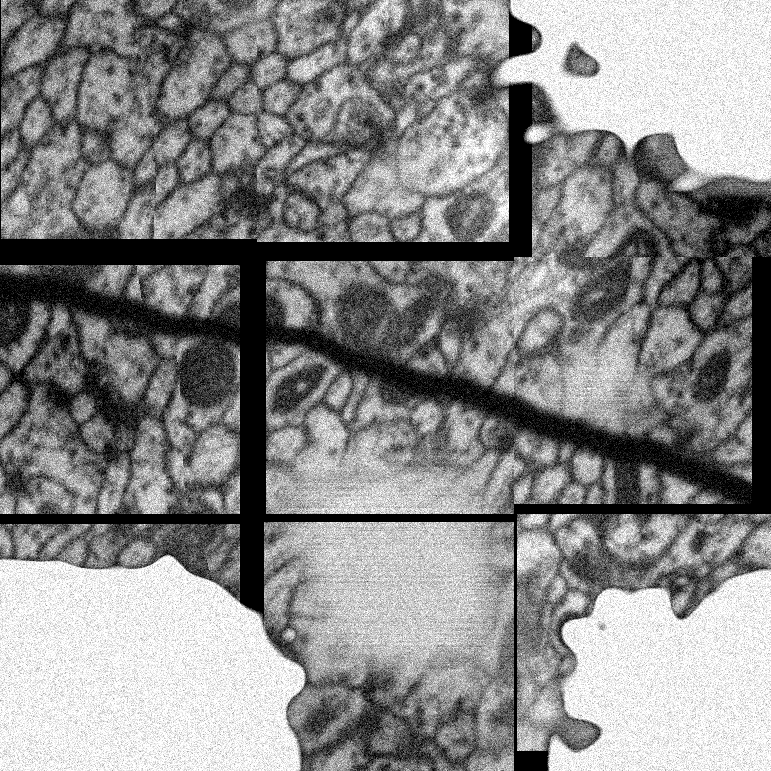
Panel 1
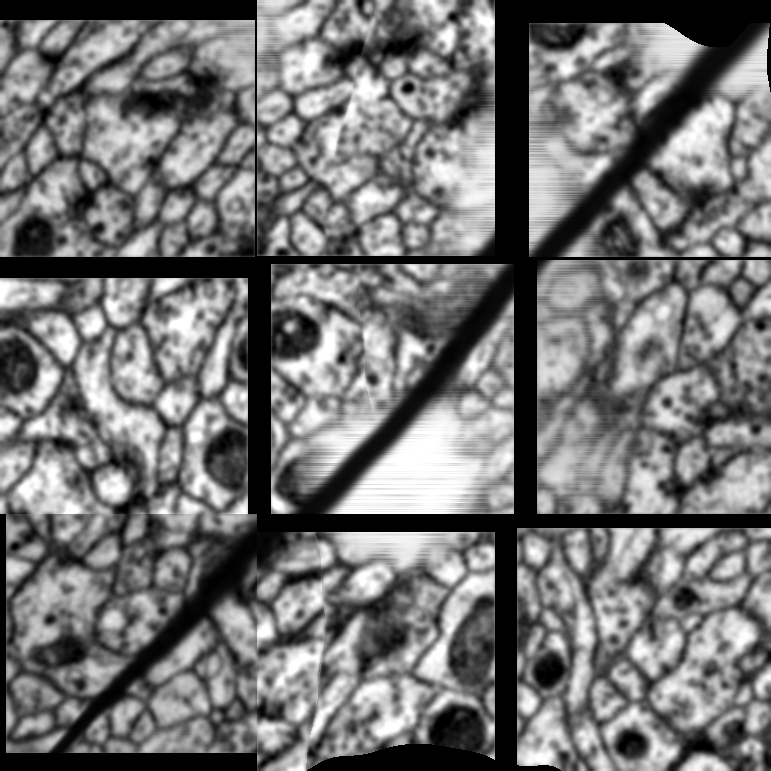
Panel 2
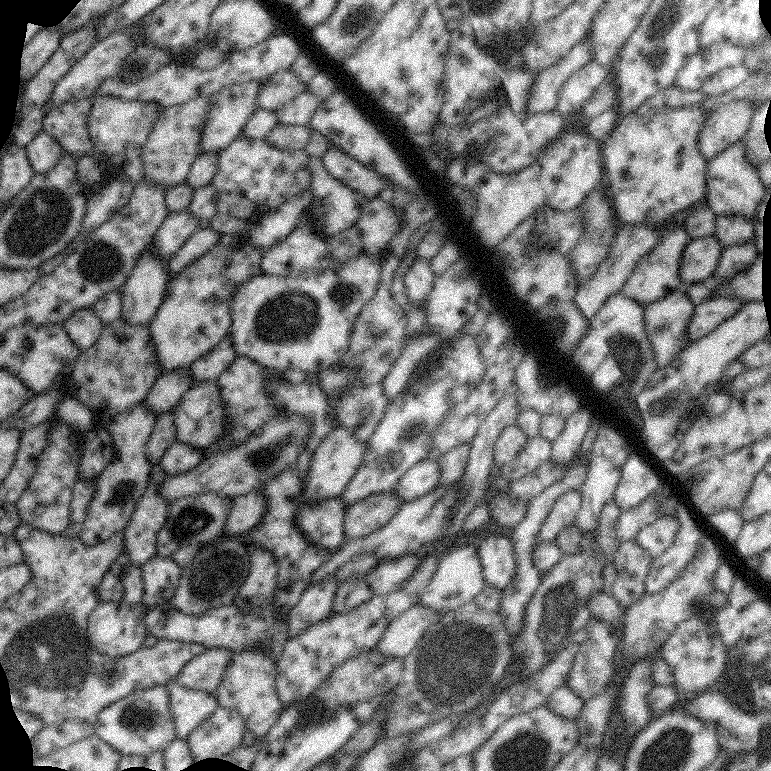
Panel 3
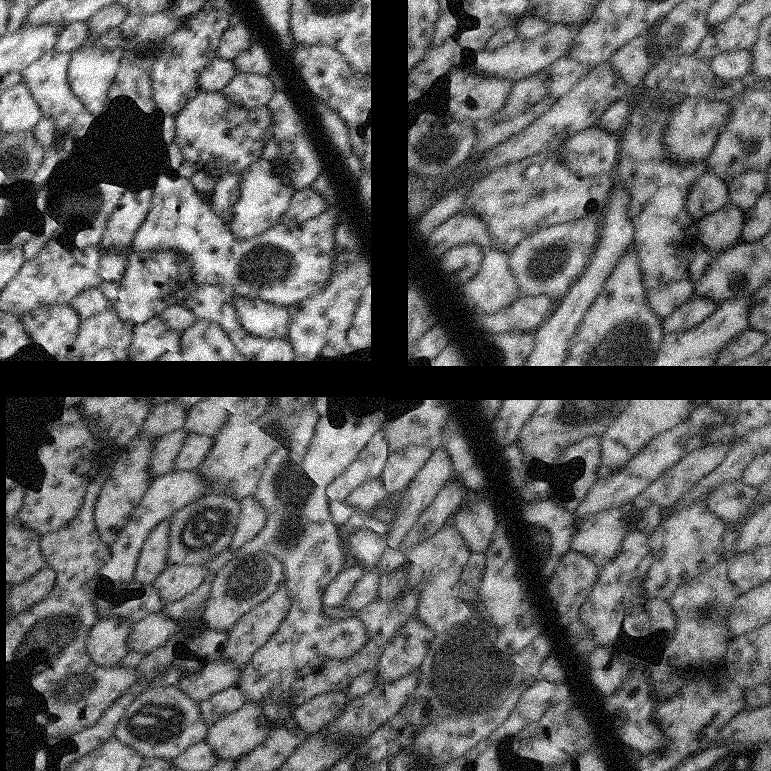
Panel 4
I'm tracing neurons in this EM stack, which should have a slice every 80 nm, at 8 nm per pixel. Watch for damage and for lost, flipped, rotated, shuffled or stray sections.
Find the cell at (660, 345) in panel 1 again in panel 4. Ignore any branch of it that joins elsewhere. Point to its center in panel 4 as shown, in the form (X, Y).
(665, 300)

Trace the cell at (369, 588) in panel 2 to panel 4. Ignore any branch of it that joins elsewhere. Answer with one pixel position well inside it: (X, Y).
(404, 655)

